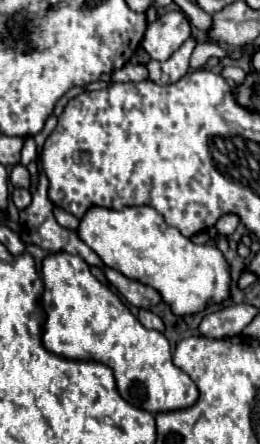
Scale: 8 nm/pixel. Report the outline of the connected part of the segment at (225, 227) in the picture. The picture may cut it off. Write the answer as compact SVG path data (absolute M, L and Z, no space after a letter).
M226 214L216 222L216 228L220 232L220 236L230 236L240 224L240 218L236 214Z

